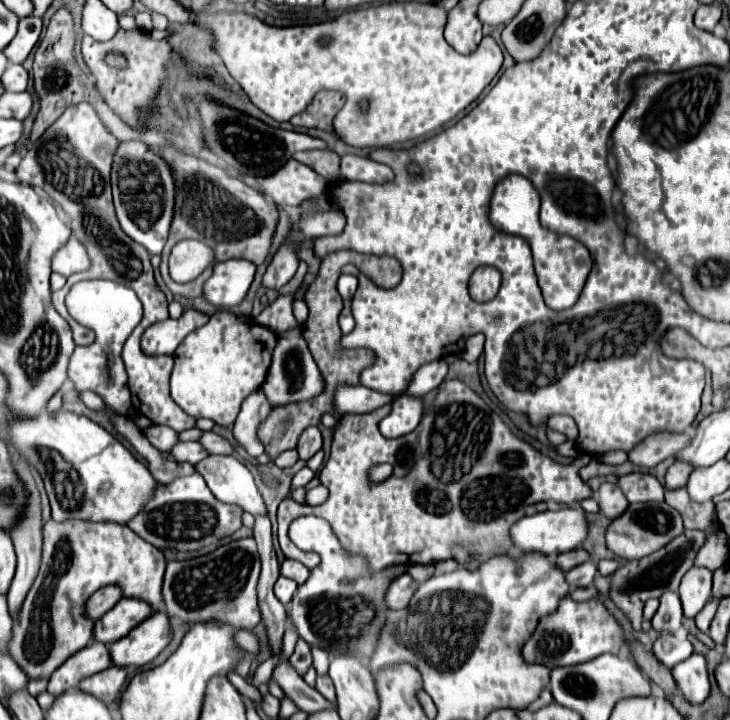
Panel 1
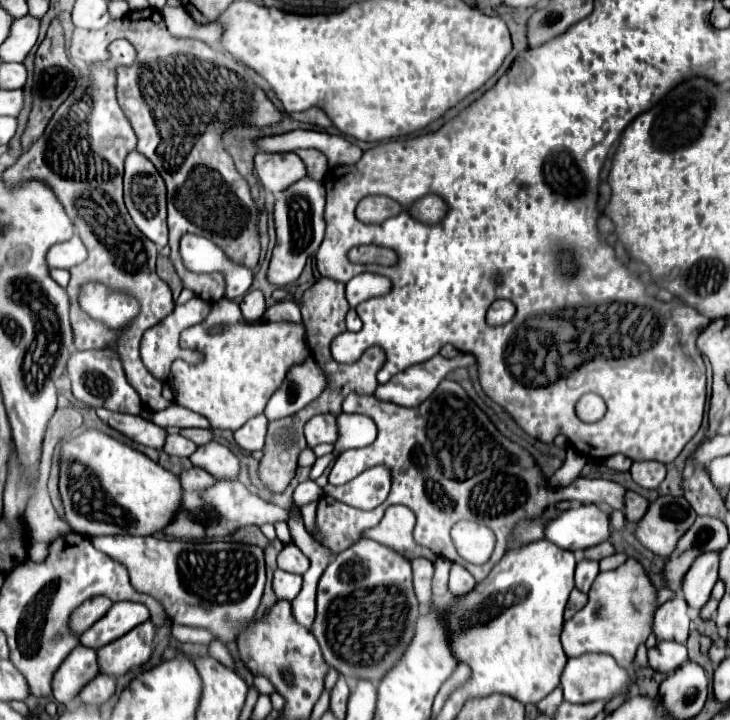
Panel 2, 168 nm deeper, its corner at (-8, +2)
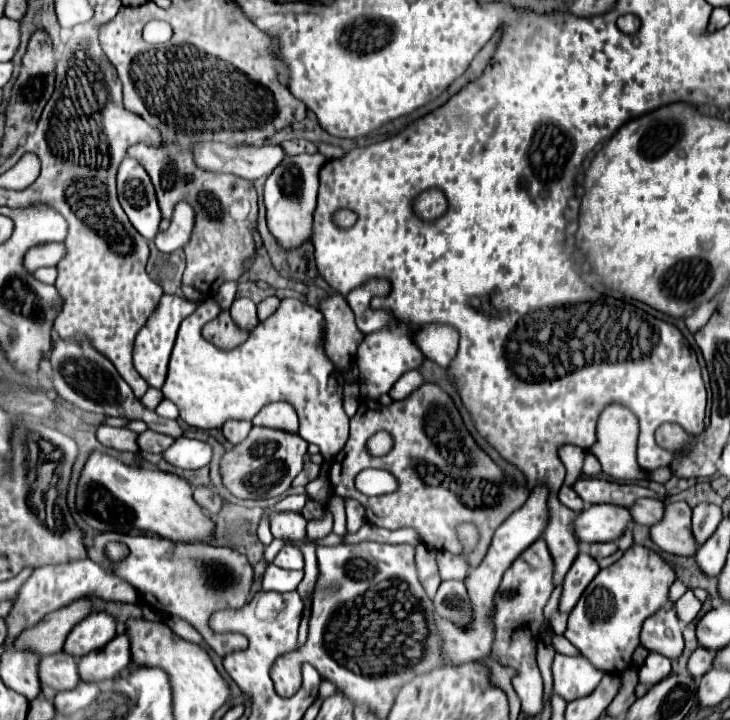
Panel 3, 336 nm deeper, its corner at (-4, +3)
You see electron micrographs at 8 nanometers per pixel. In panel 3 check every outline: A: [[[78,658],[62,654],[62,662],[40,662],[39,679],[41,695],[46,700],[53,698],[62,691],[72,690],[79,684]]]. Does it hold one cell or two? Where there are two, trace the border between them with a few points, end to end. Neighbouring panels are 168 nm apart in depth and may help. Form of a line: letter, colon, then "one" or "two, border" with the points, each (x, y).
A: one

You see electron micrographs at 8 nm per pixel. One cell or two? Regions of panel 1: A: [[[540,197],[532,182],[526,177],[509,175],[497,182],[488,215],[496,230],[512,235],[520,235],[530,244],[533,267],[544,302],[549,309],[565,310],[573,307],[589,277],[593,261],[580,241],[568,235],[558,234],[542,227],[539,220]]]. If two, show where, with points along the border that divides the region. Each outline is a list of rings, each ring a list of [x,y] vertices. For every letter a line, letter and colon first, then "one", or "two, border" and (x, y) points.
A: one

